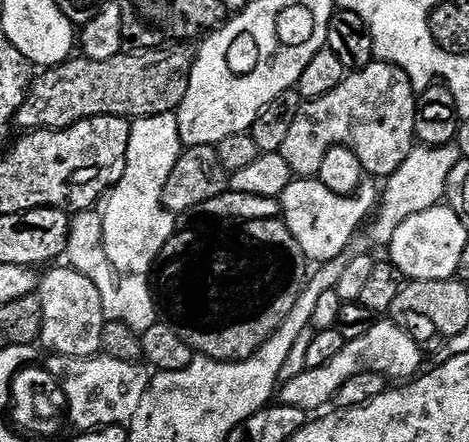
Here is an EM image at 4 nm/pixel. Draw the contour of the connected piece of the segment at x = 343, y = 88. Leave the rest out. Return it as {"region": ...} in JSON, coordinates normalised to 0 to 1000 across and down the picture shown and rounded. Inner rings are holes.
{"region":[[[795,138],[780,154],[744,163],[708,210],[646,231],[599,351],[627,400],[667,405],[682,391],[682,364],[691,364],[699,337],[740,333],[768,355],[783,398],[827,400],[870,364],[870,346],[885,337],[891,229],[864,149]]]}

